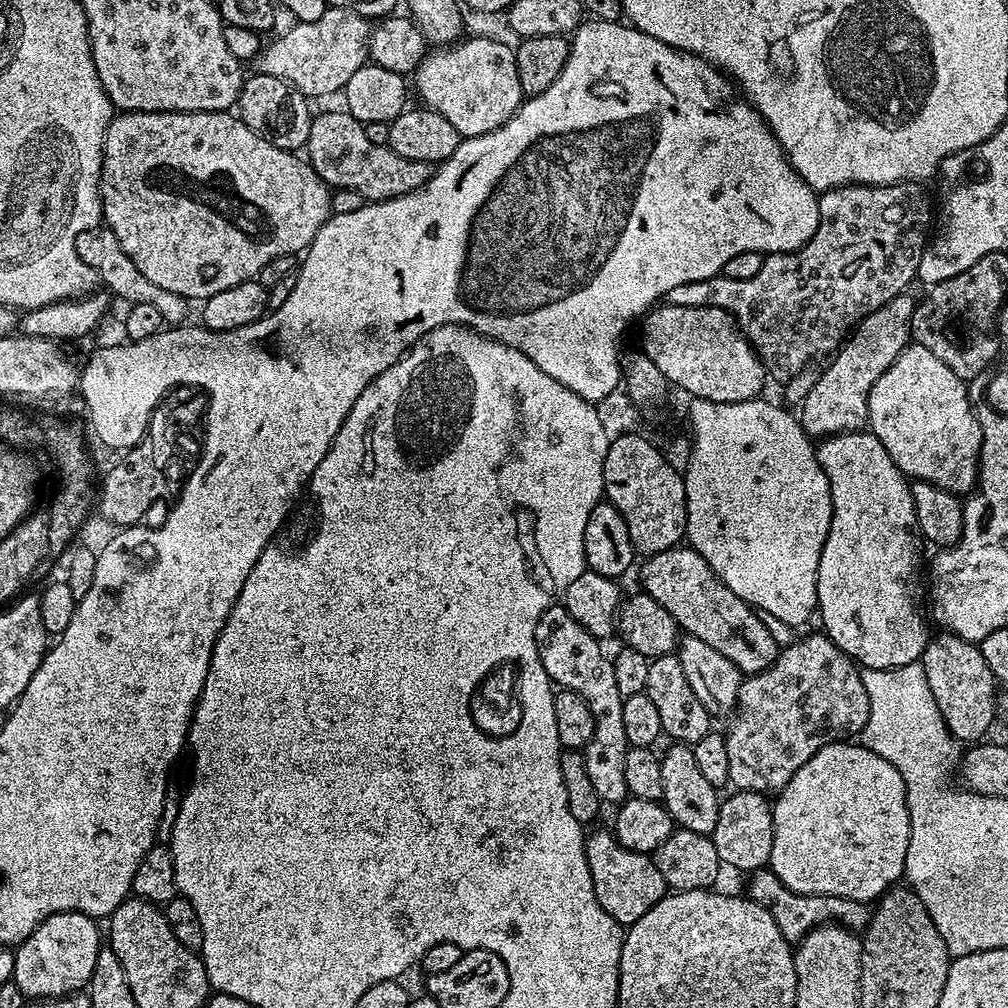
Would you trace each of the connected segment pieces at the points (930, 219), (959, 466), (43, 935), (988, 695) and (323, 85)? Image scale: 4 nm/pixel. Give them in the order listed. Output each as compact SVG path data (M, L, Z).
M901 182L898 184L843 184L840 188L831 188L828 192L819 193L820 221L818 222L818 230L814 230L814 238L810 238L810 242L803 244L798 251L774 252L765 255L762 262L762 270L758 270L758 274L754 274L754 278L735 280L734 278L726 278L721 274L711 276L705 280L699 280L698 282L682 282L682 286L674 286L674 290L668 292L666 297L667 303L674 306L726 310L738 321L739 327L746 333L748 343L752 345L753 350L756 351L756 357L764 365L765 373L769 377L777 376L780 382L787 381L789 378L796 376L797 373L803 372L809 366L812 366L812 363L819 356L824 356L823 358L831 357L836 349L848 339L852 329L862 322L862 318L866 318L871 312L878 310L878 306L890 302L890 298L901 295L907 289L904 287L911 280L915 281L917 279L918 262L922 262L924 245L929 243L930 229L934 224L933 201L931 204L928 201L927 194L920 188L923 187L916 182Z
M909 343L903 354L874 382L868 399L867 427L876 435L878 442L886 446L886 454L894 458L894 466L898 466L905 476L913 481L925 480L927 484L948 492L971 493L976 487L980 470L982 430L976 417L976 408L968 401L968 388L969 385L958 374L954 374L946 362L930 354L926 346Z
M56 912L46 918L15 949L16 961L12 971L18 990L22 990L25 998L55 998L71 996L87 989L90 978L94 974L94 962L98 962L98 954L102 947L102 932L96 929L97 921L81 912Z
M947 630L941 633L929 639L922 657L930 694L934 694L934 702L938 702L938 710L942 710L942 718L957 742L983 741L996 720L998 681L990 666L986 666L986 658L982 658L979 643L964 640Z
M325 7L322 18L314 22L296 22L285 36L261 47L254 61L255 71L262 76L282 78L303 96L332 96L343 93L354 70L368 60L369 17L359 16L349 8Z

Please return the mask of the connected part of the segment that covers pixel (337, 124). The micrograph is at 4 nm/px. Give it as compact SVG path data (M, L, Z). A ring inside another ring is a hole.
M347 110L319 112L312 117L306 159L329 189L345 188L362 194L365 202L393 200L418 190L430 182L434 166L414 158L402 158L387 144L370 142L364 125ZM308 152L308 153L307 153Z

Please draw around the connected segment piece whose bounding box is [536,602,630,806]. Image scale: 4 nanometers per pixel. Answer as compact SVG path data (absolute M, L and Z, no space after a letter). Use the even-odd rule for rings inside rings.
M563 603L551 604L538 618L536 627L536 645L542 658L542 666L546 670L553 685L563 691L578 694L586 706L590 706L592 715L592 737L583 748L586 774L590 777L594 791L605 804L619 806L629 799L626 790L626 754L629 750L626 729L622 723L622 706L624 697L620 695L614 679L614 666L609 653L604 653L601 641L591 636L564 609Z

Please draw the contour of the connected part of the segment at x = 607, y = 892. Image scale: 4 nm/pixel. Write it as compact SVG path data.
M611 831L596 832L584 841L586 862L590 866L590 878L594 882L594 894L610 914L621 926L638 922L650 906L654 906L669 891L667 882L658 874L658 866L651 855L634 850L626 850L616 841Z

